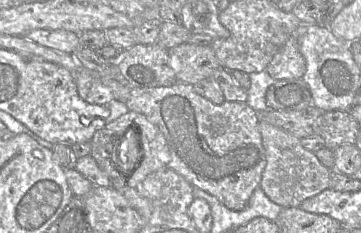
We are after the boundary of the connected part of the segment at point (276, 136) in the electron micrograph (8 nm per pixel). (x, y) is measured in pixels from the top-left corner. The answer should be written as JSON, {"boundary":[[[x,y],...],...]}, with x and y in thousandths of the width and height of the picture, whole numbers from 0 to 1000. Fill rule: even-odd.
{"boundary":[[[720,511],[717,554],[737,661],[720,803],[740,845],[781,893],[828,888],[853,850],[914,803],[925,652],[903,627],[873,657],[845,639],[828,592]]]}

